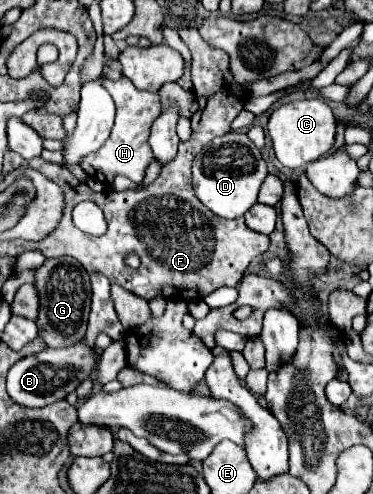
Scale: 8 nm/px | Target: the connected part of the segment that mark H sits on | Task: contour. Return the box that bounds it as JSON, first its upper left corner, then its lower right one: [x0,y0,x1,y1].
[80,78,162,184]

